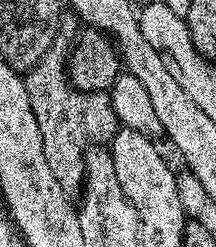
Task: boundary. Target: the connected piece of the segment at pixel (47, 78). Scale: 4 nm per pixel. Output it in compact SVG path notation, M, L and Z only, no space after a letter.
M64 36L57 37L51 50L34 69L23 75L23 80L30 96L30 108L34 108L34 116L42 132L46 164L50 164L50 172L54 172L54 180L58 180L65 194L76 196L84 185L84 151L90 144L111 143L118 121L107 93L84 93L69 81L64 59L69 46L70 42Z

